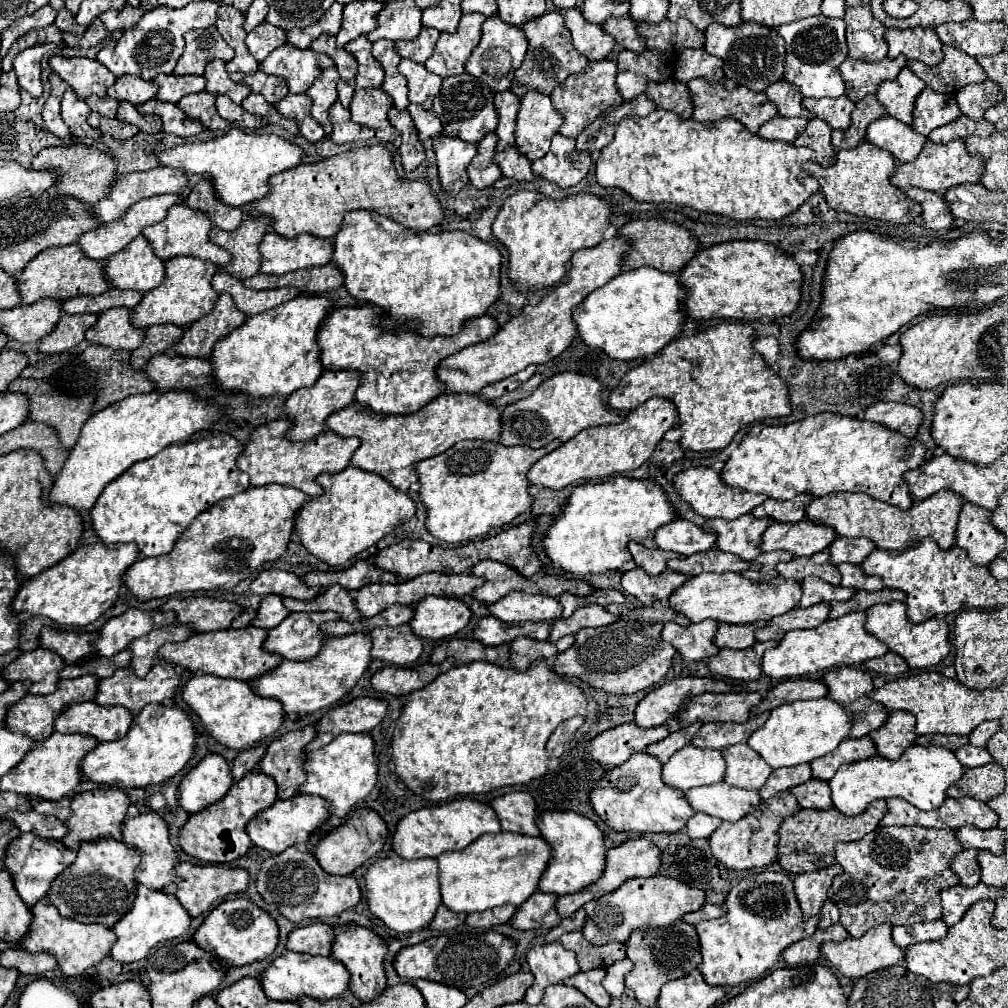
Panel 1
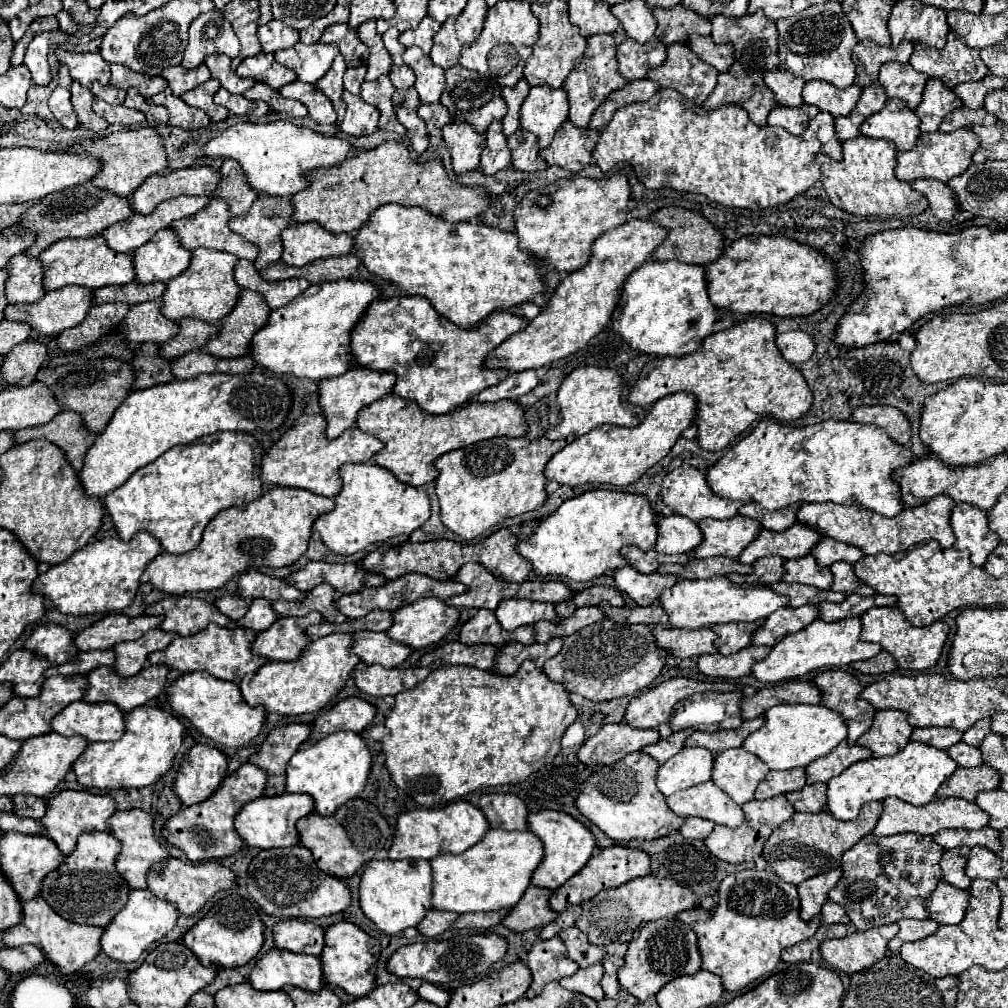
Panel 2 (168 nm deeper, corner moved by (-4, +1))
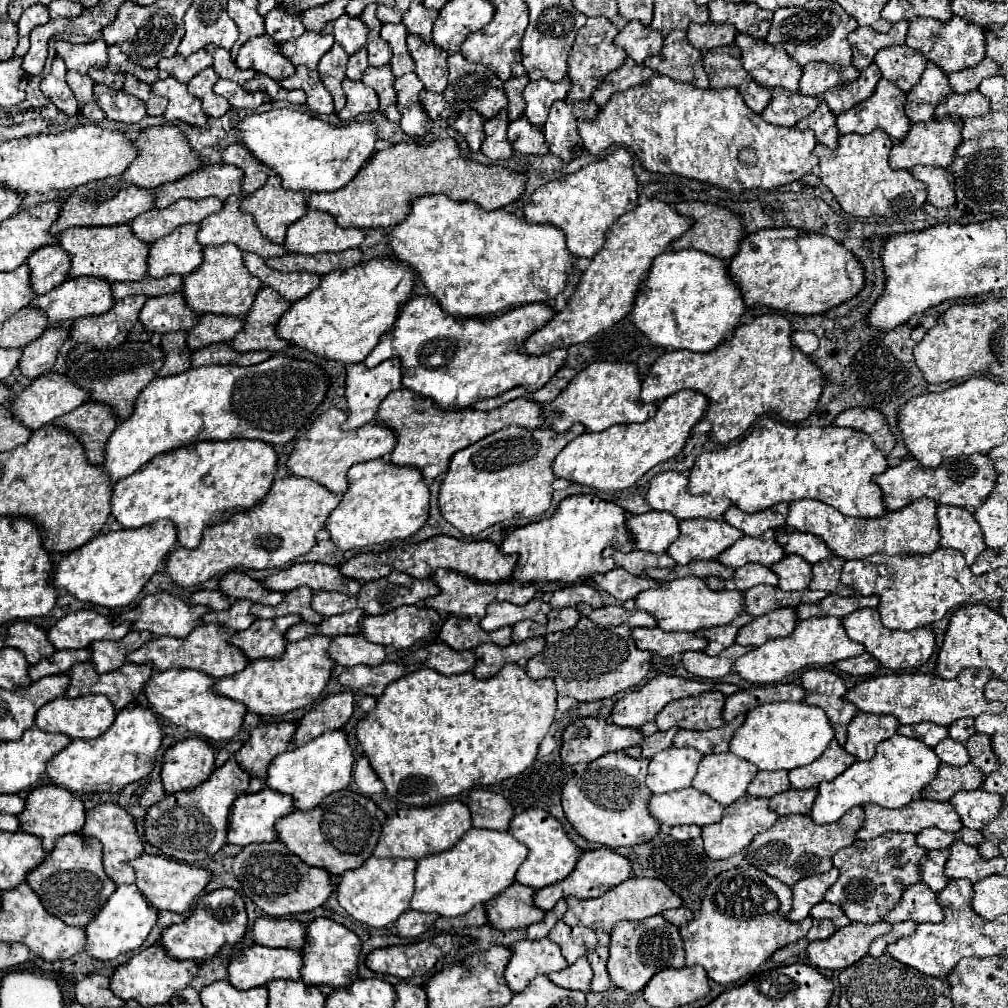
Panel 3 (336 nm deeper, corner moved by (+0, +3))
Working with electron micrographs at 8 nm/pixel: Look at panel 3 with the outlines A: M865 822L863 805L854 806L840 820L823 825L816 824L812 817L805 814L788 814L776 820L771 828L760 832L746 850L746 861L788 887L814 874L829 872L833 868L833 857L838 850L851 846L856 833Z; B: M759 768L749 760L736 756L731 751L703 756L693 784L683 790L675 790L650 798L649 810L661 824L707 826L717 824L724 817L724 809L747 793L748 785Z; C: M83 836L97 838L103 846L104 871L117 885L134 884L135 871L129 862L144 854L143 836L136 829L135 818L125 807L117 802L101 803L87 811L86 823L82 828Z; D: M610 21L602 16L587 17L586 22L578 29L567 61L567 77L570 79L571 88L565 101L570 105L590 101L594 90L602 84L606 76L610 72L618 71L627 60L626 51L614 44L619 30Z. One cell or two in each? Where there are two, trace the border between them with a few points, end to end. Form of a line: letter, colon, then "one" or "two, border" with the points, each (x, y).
A: one
B: two, border (691, 786), (693, 785), (707, 793), (724, 807)
C: one
D: one

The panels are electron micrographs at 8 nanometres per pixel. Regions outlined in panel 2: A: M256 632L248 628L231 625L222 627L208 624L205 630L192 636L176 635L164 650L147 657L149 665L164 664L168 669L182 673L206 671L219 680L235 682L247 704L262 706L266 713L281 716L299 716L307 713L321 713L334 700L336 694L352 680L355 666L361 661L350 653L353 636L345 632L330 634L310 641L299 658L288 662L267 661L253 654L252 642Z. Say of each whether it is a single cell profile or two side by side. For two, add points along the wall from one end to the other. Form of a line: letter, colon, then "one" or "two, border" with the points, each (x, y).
A: two, border (267, 661), (254, 673), (244, 675), (238, 683)

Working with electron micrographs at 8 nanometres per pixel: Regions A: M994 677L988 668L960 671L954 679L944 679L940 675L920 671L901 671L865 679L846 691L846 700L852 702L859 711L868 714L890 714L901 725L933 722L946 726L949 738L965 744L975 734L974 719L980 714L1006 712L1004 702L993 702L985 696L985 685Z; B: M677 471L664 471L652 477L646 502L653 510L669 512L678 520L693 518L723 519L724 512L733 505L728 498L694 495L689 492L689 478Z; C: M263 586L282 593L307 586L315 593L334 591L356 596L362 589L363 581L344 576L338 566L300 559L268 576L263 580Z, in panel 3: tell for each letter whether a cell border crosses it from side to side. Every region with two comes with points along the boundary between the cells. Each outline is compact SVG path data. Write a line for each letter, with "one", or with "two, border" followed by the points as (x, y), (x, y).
A: two, border (974, 718), (970, 716), (959, 717), (948, 727)
B: one
C: one

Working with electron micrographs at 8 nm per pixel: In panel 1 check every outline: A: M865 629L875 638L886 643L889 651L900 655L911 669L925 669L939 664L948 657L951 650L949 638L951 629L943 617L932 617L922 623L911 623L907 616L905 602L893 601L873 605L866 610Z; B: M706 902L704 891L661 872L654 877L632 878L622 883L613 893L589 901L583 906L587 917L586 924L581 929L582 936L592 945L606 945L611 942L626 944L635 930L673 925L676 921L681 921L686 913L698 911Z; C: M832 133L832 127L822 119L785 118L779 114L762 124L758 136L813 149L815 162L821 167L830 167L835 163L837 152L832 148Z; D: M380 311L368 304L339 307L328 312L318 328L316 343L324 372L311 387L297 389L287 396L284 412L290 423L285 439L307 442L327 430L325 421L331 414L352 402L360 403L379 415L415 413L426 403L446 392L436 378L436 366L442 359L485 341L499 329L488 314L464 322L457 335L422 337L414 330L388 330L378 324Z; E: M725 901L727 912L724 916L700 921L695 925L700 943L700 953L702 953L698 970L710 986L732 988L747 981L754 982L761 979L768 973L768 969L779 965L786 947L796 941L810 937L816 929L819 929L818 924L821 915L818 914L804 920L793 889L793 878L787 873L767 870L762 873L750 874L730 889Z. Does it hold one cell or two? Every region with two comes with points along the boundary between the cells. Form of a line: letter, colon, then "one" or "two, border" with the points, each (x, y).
A: one
B: one
C: two, border (809, 120), (801, 132), (793, 143)
D: two, border (324, 370), (354, 369), (360, 376), (354, 392), (355, 401)
E: one

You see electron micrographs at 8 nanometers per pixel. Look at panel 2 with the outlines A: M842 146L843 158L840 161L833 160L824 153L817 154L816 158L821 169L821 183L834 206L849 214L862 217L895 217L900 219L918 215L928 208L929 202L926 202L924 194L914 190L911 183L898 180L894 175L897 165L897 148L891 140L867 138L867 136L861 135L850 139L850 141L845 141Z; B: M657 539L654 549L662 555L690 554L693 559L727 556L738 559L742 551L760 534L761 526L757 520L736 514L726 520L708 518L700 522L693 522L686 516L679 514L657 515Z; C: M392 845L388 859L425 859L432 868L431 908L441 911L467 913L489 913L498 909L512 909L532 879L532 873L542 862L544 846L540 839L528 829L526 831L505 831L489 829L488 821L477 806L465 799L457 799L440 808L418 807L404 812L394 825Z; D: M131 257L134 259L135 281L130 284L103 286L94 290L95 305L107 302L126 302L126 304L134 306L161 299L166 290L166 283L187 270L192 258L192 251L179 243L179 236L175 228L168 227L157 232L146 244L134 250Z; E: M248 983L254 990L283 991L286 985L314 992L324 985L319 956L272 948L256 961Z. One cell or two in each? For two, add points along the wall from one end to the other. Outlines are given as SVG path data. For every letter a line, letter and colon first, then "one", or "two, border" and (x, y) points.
A: one
B: two, border (697, 522), (701, 532), (701, 541), (690, 553)
C: two, border (489, 829), (481, 838), (465, 850), (456, 854), (438, 854), (429, 861)
D: two, border (135, 281), (141, 283), (163, 281), (165, 283)
E: one

